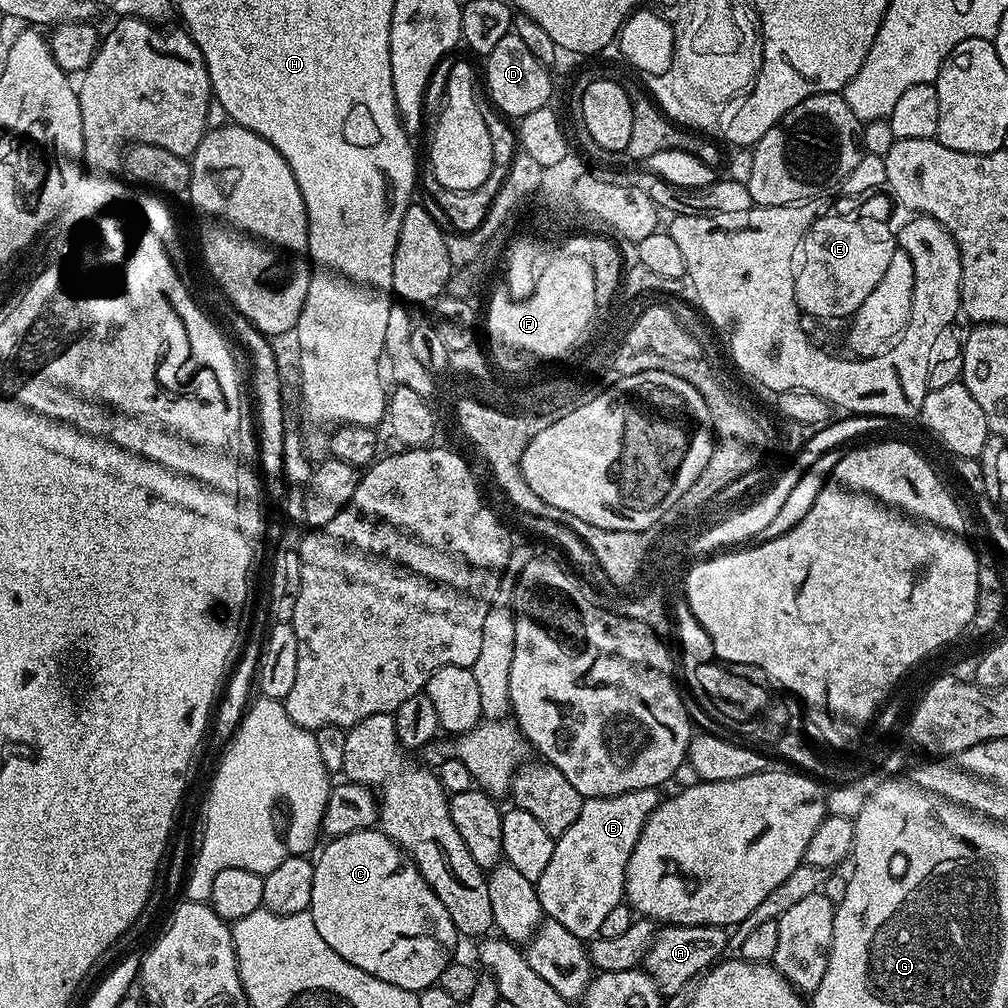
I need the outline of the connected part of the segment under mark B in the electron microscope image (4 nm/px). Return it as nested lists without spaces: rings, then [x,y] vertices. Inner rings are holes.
[[[655,788],[585,799],[582,814],[578,814],[578,819],[566,830],[566,834],[555,837],[554,854],[550,854],[546,870],[542,870],[542,878],[534,882],[541,910],[547,919],[562,922],[562,926],[566,926],[570,934],[585,942],[599,937],[602,921],[610,915],[614,906],[618,906],[625,899],[624,879],[630,854],[646,826],[649,814],[657,808],[661,799],[661,793]]]

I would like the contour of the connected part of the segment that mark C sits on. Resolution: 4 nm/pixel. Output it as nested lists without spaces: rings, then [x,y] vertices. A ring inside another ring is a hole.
[[[363,828],[354,834],[329,839],[327,843],[328,845],[321,850],[320,857],[315,857],[314,860],[316,869],[314,870],[314,890],[312,891],[312,906],[310,909],[314,926],[318,926],[318,934],[322,934],[326,946],[330,946],[346,962],[358,966],[358,970],[366,970],[366,974],[374,974],[374,978],[382,978],[382,982],[402,986],[402,990],[410,990],[419,994],[425,988],[433,987],[439,981],[442,970],[446,970],[446,966],[453,963],[452,951],[456,948],[458,933],[450,914],[446,910],[446,906],[442,906],[438,894],[434,894],[434,890],[426,882],[426,878],[422,878],[422,874],[416,868],[416,863],[410,858],[406,859],[404,849],[395,844],[387,834],[376,828]]]

